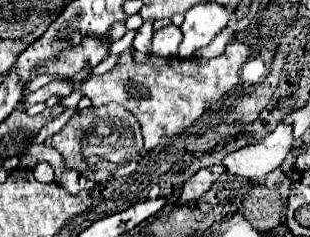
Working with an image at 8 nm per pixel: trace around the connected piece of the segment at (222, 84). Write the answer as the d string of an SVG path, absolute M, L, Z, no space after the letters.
M233 39L227 44L225 52L217 58L153 58L153 54L139 54L133 46L129 46L125 52L119 54L117 66L109 70L107 74L93 74L81 84L81 92L91 98L93 106L117 102L125 110L129 110L141 124L141 134L145 140L145 148L153 150L157 146L167 144L171 138L181 134L187 126L191 126L209 106L219 100L223 94L227 94L237 82L239 82L239 68L241 64L251 56L251 48L245 43Z

